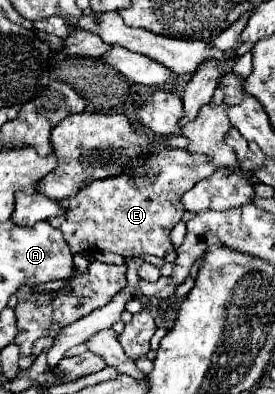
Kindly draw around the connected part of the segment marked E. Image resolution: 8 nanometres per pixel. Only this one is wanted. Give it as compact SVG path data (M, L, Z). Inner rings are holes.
M164 148L158 154L132 158L130 168L122 174L94 180L76 196L62 200L60 204L66 212L50 218L48 222L62 230L64 240L74 254L108 250L124 258L140 254L164 258L170 250L174 250L170 232L186 212L180 202L182 194L194 188L198 180L212 176L214 170L216 166L212 166L210 158L188 154L178 148Z

